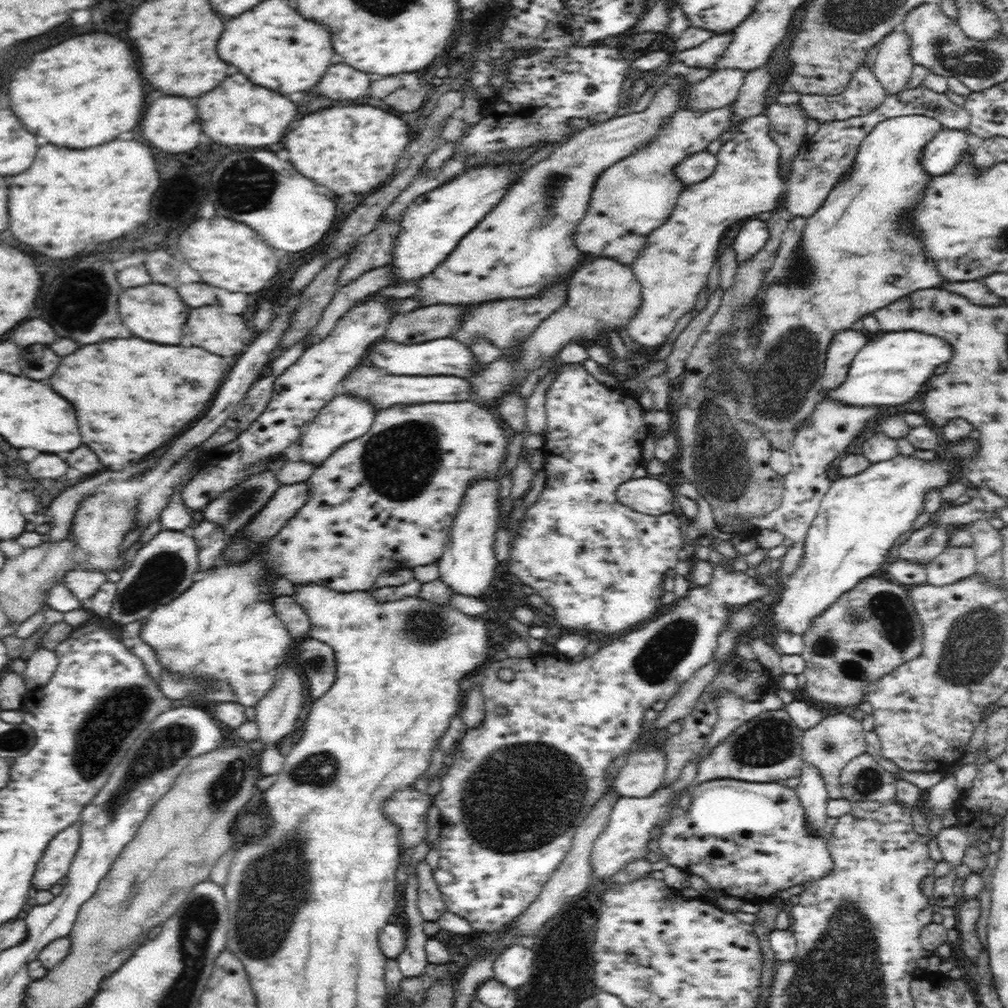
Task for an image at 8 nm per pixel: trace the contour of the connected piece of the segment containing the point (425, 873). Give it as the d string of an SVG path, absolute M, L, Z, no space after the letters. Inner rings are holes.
M422 860L416 867L416 876L418 879L416 904L420 909L420 914L425 921L437 921L447 908L434 880L431 867L425 860Z

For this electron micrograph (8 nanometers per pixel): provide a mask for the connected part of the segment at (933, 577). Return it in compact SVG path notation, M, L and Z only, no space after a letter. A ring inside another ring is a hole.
M948 546L927 564L927 584L954 584L976 572L977 560L971 546Z

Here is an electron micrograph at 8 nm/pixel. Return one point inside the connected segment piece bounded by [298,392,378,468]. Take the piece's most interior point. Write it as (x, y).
(346, 417)

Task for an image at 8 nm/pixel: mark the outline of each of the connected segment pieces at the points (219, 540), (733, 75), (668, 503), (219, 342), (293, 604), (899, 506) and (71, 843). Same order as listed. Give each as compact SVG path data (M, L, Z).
M204 520L194 528L193 537L198 545L199 571L200 575L202 575L218 566L218 558L226 548L228 540L220 526Z
M739 68L712 71L710 76L694 85L688 108L690 111L702 113L732 105L744 84L745 74L746 72Z
M648 476L619 484L615 495L620 504L652 517L677 511L673 491L666 483Z
M202 306L202 308L190 308L184 336L188 336L194 346L202 346L208 352L220 356L236 356L253 340L254 332L250 327L250 321L243 316L240 318L236 314L226 314L222 308L216 306Z
M293 596L276 597L273 601L274 613L286 626L294 641L305 638L311 630L311 622L306 612Z
M970 437L960 439L957 443L948 443L944 456L931 461L918 459L912 455L898 453L893 459L871 464L859 474L831 481L828 492L822 497L818 514L808 529L804 540L802 558L799 568L783 584L776 603L769 606L772 611L772 624L779 632L790 632L804 636L810 628L813 618L822 614L828 606L836 604L840 596L856 588L862 580L874 576L884 564L894 540L903 532L912 528L912 522L924 509L924 500L930 490L940 490L950 482L956 464L972 456L980 448Z
M81 822L64 828L48 843L42 859L38 862L32 886L38 890L50 890L53 884L67 876L74 856L80 846Z

